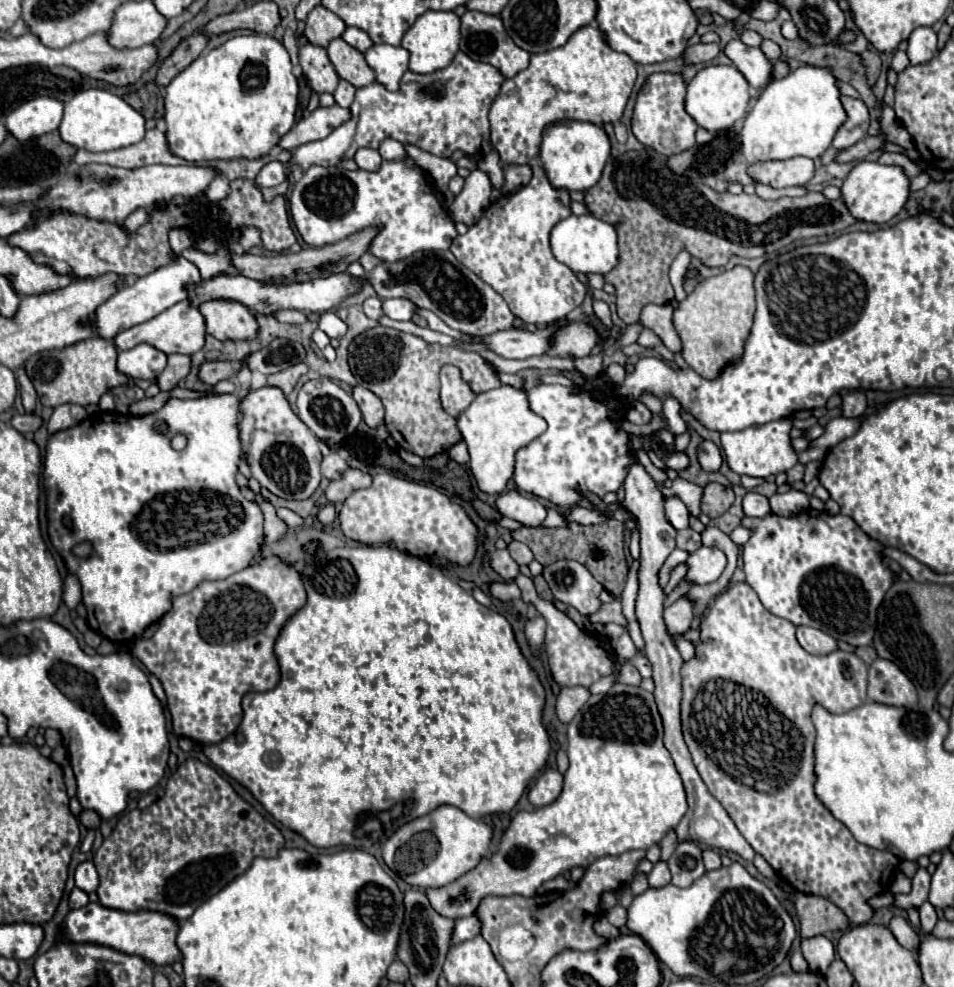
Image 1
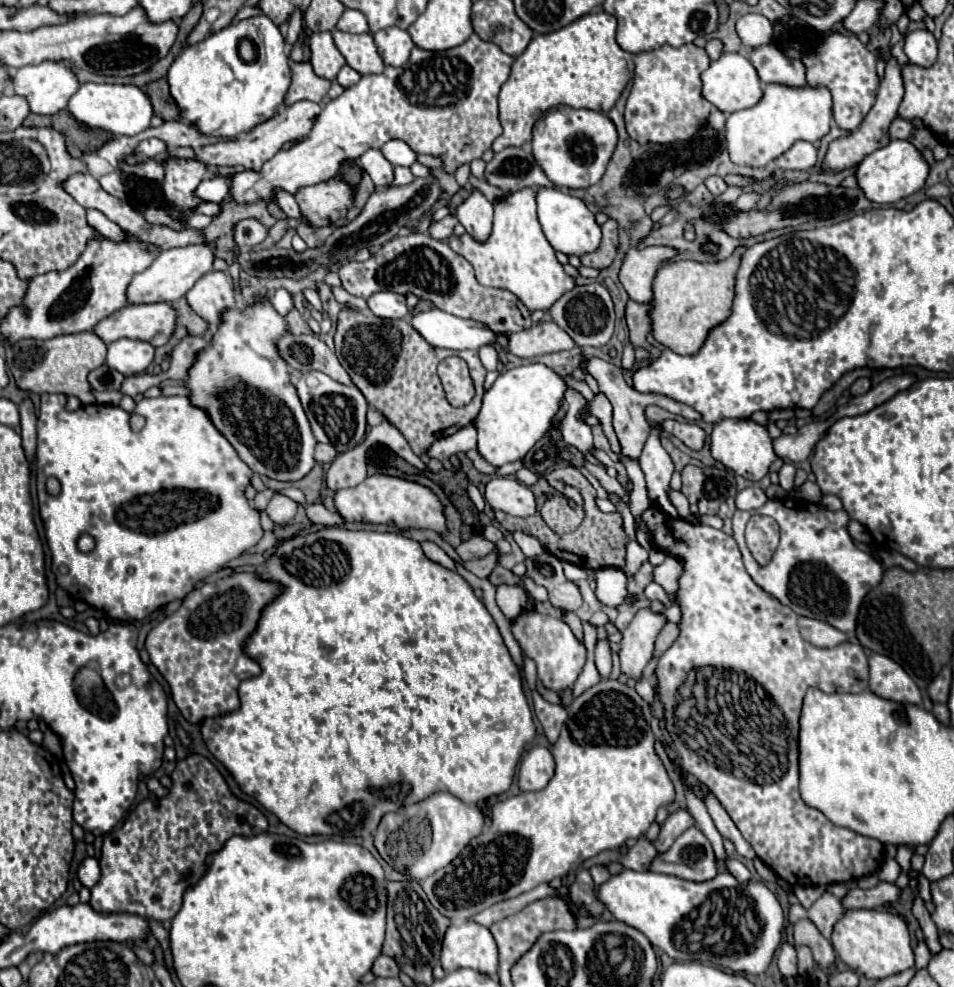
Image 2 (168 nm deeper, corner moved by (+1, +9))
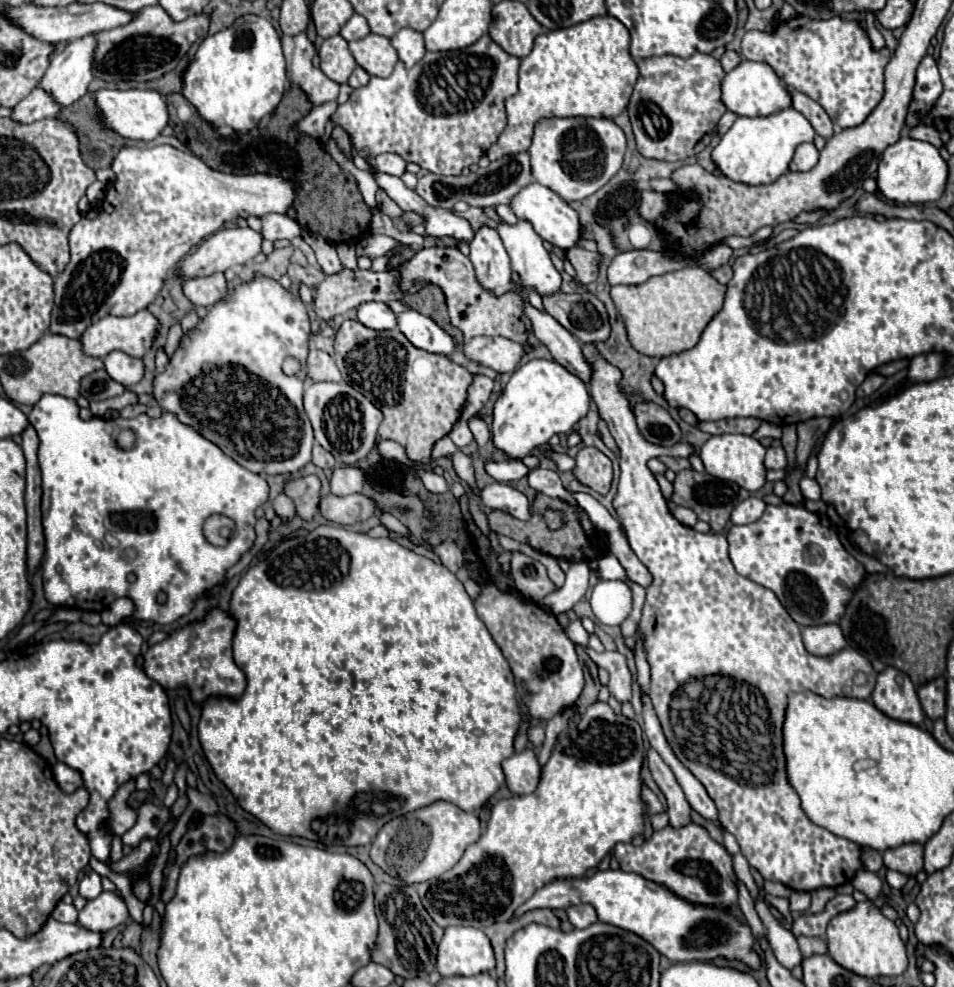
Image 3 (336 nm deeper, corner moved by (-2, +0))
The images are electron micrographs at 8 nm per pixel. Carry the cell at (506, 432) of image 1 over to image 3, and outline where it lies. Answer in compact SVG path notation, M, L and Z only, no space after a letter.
M530 360L516 368L504 392L494 404L492 442L512 460L524 460L536 448L548 444L554 434L568 434L572 426L588 412L588 390L584 382L572 376L554 360Z

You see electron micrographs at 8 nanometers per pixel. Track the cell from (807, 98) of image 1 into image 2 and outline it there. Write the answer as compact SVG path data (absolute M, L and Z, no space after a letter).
M765 85L763 99L749 109L735 111L727 117L725 141L729 157L735 165L767 167L783 155L795 141L817 141L829 133L831 127L831 95L827 89L787 89L785 85Z

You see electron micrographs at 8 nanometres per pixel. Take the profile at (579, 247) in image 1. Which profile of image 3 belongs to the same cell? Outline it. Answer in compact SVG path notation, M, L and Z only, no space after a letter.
M536 180L514 196L514 200L512 200L512 210L516 212L516 216L518 216L520 220L532 222L534 230L536 230L546 242L550 242L552 246L556 246L556 248L560 248L560 250L570 250L570 248L574 248L574 246L580 242L582 234L584 234L582 222L578 222L578 212L576 212L568 202L564 202L554 190L538 184Z

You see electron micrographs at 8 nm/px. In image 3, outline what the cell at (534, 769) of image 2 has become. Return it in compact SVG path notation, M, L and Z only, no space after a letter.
M530 748L506 758L502 770L506 774L506 784L514 794L532 794L534 786L538 786L538 774L542 774L542 766Z

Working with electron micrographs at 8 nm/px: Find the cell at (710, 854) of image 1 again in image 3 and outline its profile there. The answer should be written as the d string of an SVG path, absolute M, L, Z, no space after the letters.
M756 900L756 912L762 924L768 928L768 940L770 940L770 946L778 962L788 970L798 966L802 962L802 954L798 950L798 942L794 934L778 924L778 920L772 916L772 912L768 910L768 906L762 900Z

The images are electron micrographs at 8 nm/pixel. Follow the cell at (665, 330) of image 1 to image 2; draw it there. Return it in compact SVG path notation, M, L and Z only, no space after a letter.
M653 245L653 247L631 247L625 253L623 265L619 269L619 281L627 289L629 297L637 303L651 301L651 281L661 263L673 259L679 251L675 247Z

